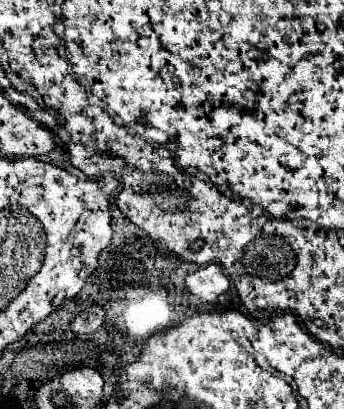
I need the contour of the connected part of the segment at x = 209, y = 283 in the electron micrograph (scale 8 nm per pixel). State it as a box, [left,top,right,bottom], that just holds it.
[186,263,230,303]

